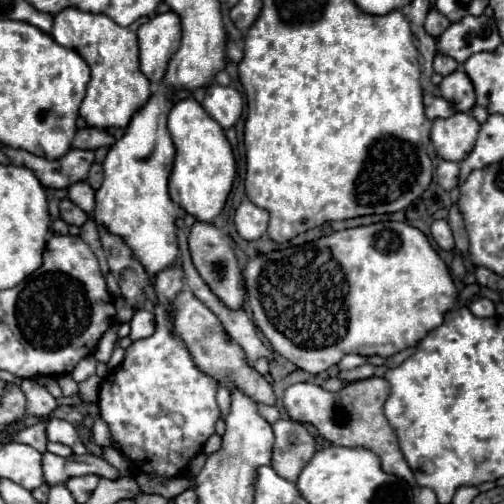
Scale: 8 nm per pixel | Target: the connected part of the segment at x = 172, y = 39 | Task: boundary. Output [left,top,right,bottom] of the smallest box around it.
[140,12,180,86]

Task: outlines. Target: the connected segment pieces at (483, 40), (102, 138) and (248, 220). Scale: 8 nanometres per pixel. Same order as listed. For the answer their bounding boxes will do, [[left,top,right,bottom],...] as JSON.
[[438,16,500,64],[74,128,116,150],[234,200,268,240]]

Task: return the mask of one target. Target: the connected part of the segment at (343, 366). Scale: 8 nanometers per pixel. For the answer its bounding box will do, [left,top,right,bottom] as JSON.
[338,354,370,370]

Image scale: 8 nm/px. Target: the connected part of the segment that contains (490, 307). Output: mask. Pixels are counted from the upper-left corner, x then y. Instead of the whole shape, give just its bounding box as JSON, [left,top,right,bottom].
[468,298,496,318]

